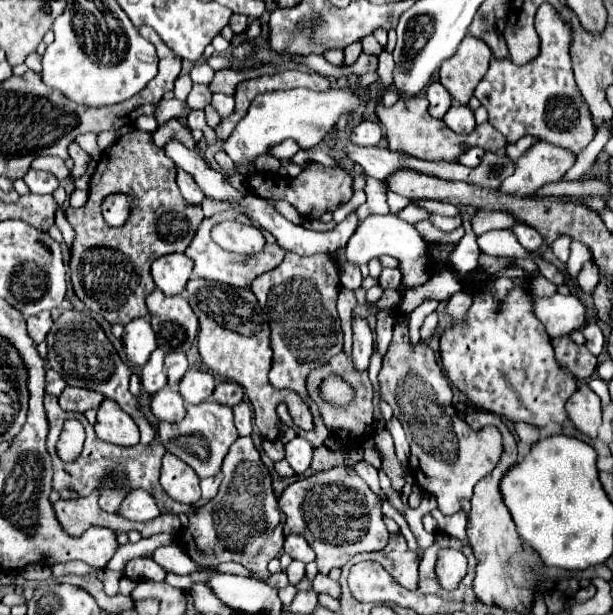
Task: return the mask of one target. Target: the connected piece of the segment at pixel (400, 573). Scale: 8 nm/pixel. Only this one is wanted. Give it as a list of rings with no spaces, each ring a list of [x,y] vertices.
[[[391,533],[385,549],[371,555],[373,561],[379,561],[383,569],[405,589],[415,589],[417,585],[417,565],[419,557],[407,549],[403,535]]]

